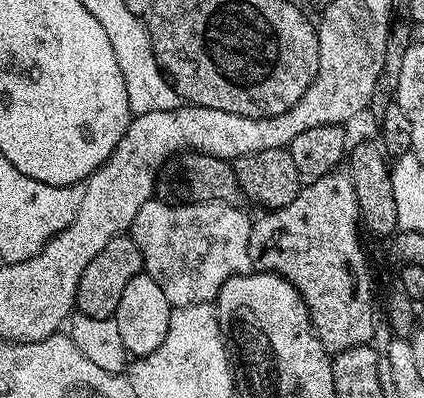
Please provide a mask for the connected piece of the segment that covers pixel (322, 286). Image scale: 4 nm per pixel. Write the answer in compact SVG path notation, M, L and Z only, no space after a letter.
M348 170L329 171L323 177L306 182L291 205L262 215L265 216L253 223L249 242L254 268L281 275L301 294L301 300L309 310L309 320L313 323L313 334L325 346L326 351L336 353L343 349L366 346L375 335L373 275L369 272L369 263L361 248L359 201L355 197L355 185Z

